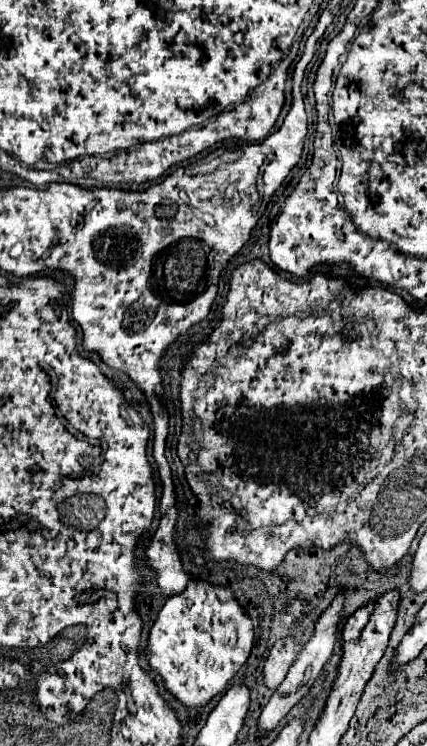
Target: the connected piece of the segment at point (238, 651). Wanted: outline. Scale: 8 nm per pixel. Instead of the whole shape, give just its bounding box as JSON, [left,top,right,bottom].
[147,580,253,706]

